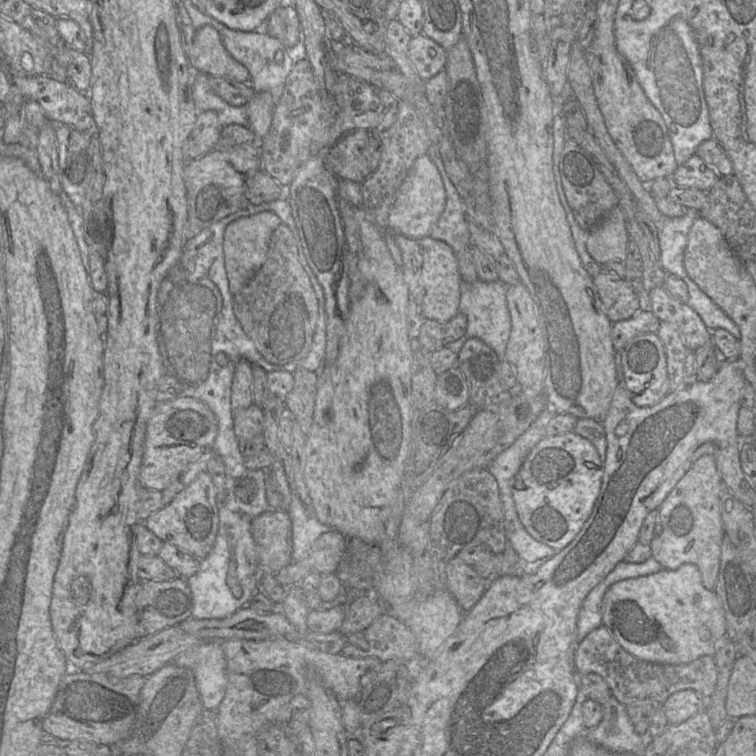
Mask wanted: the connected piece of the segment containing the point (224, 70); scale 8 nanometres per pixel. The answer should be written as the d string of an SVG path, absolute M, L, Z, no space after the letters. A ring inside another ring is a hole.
M212 26L196 30L189 51L189 60L197 72L227 77L238 82L249 82L248 69L228 53L218 31Z

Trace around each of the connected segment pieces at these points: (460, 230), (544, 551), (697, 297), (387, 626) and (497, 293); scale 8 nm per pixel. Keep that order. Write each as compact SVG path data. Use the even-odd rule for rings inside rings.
M431 145L426 154L438 168L446 191L446 206L429 235L448 244L455 253L469 245L469 221L466 215L465 204L457 189L448 178L439 149Z
M497 480L504 508L504 527L509 546L520 559L528 563L526 574L535 572L542 564L552 558L560 550L535 540L521 524L512 498L511 480Z
M682 278L688 287L689 297L687 305L690 306L703 320L709 330L724 329L739 338L739 328L736 323L709 297L707 296L694 281L687 278Z
M388 612L377 617L362 632L368 648L347 644L342 648L341 654L353 658L376 657L382 662L406 662L419 655L417 640L412 631Z
M500 279L493 282L476 280L474 282L463 281L461 283L460 313L468 320L467 332L464 337L453 342L450 349L458 353L465 341L469 338L480 338L489 345L498 355L504 359L507 343L511 333L511 317L507 306L508 286Z

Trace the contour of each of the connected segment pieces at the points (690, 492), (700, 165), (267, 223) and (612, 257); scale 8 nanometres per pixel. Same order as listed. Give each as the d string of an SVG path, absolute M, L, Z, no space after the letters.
M712 455L701 456L656 510L661 531L649 544L652 557L665 570L676 570L685 564L696 565L701 573L702 584L708 590L715 588L720 566L723 539L721 516L723 490L724 485L716 466L715 457Z
M696 154L678 166L672 175L673 182L677 187L703 191L710 191L720 178L719 173Z
M264 211L240 218L225 229L223 251L229 288L233 295L241 292L266 261L272 235L280 224L281 219L274 212Z
M616 206L589 230L586 250L595 262L602 265L610 261L624 261L629 241L624 212Z

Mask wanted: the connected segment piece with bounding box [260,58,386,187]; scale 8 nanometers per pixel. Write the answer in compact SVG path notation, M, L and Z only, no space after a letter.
M299 59L275 104L270 129L262 137L260 170L288 187L298 169L312 155L324 154L352 131L373 130L385 111L374 86L345 74L338 77L334 98L323 98L308 60Z

